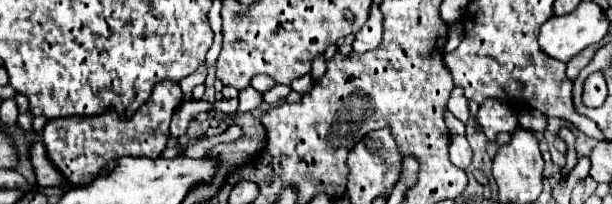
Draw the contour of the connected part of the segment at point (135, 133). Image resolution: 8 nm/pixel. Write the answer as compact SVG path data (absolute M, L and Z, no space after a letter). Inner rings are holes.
M160 82L154 86L150 100L130 118L122 120L114 112L106 112L102 116L70 116L70 118L54 118L44 126L42 142L46 146L46 156L50 164L64 176L64 180L72 186L88 184L100 168L106 166L108 160L116 160L122 156L142 156L156 160L168 142L168 126L174 110L182 102L180 86L174 82Z

